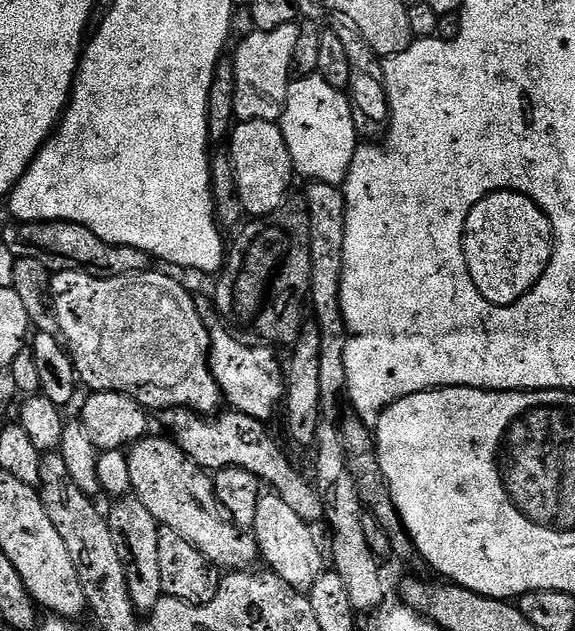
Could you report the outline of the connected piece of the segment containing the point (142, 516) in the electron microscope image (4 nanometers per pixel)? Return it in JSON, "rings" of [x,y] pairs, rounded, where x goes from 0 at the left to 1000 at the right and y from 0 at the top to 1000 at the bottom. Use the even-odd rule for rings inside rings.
{"rings":[[[223,783],[203,791],[195,807],[186,807],[184,823],[191,834],[191,846],[198,851],[198,865],[205,870],[205,884],[212,884],[212,903],[219,903],[219,929],[226,935],[226,948],[238,971],[256,973],[275,960],[282,935],[282,903],[275,897],[275,846],[278,832],[268,815],[247,802],[235,786]]]}

